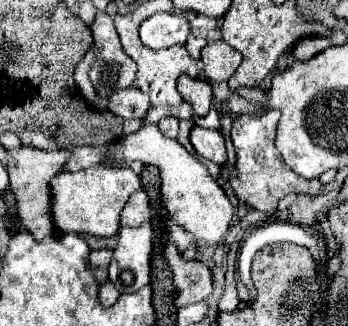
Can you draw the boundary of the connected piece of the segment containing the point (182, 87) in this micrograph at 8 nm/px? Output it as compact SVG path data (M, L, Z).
M181 74L177 80L177 88L179 88L183 100L191 102L195 114L205 116L209 112L211 102L213 102L213 92L211 92L211 84L207 80L199 80L199 78Z

